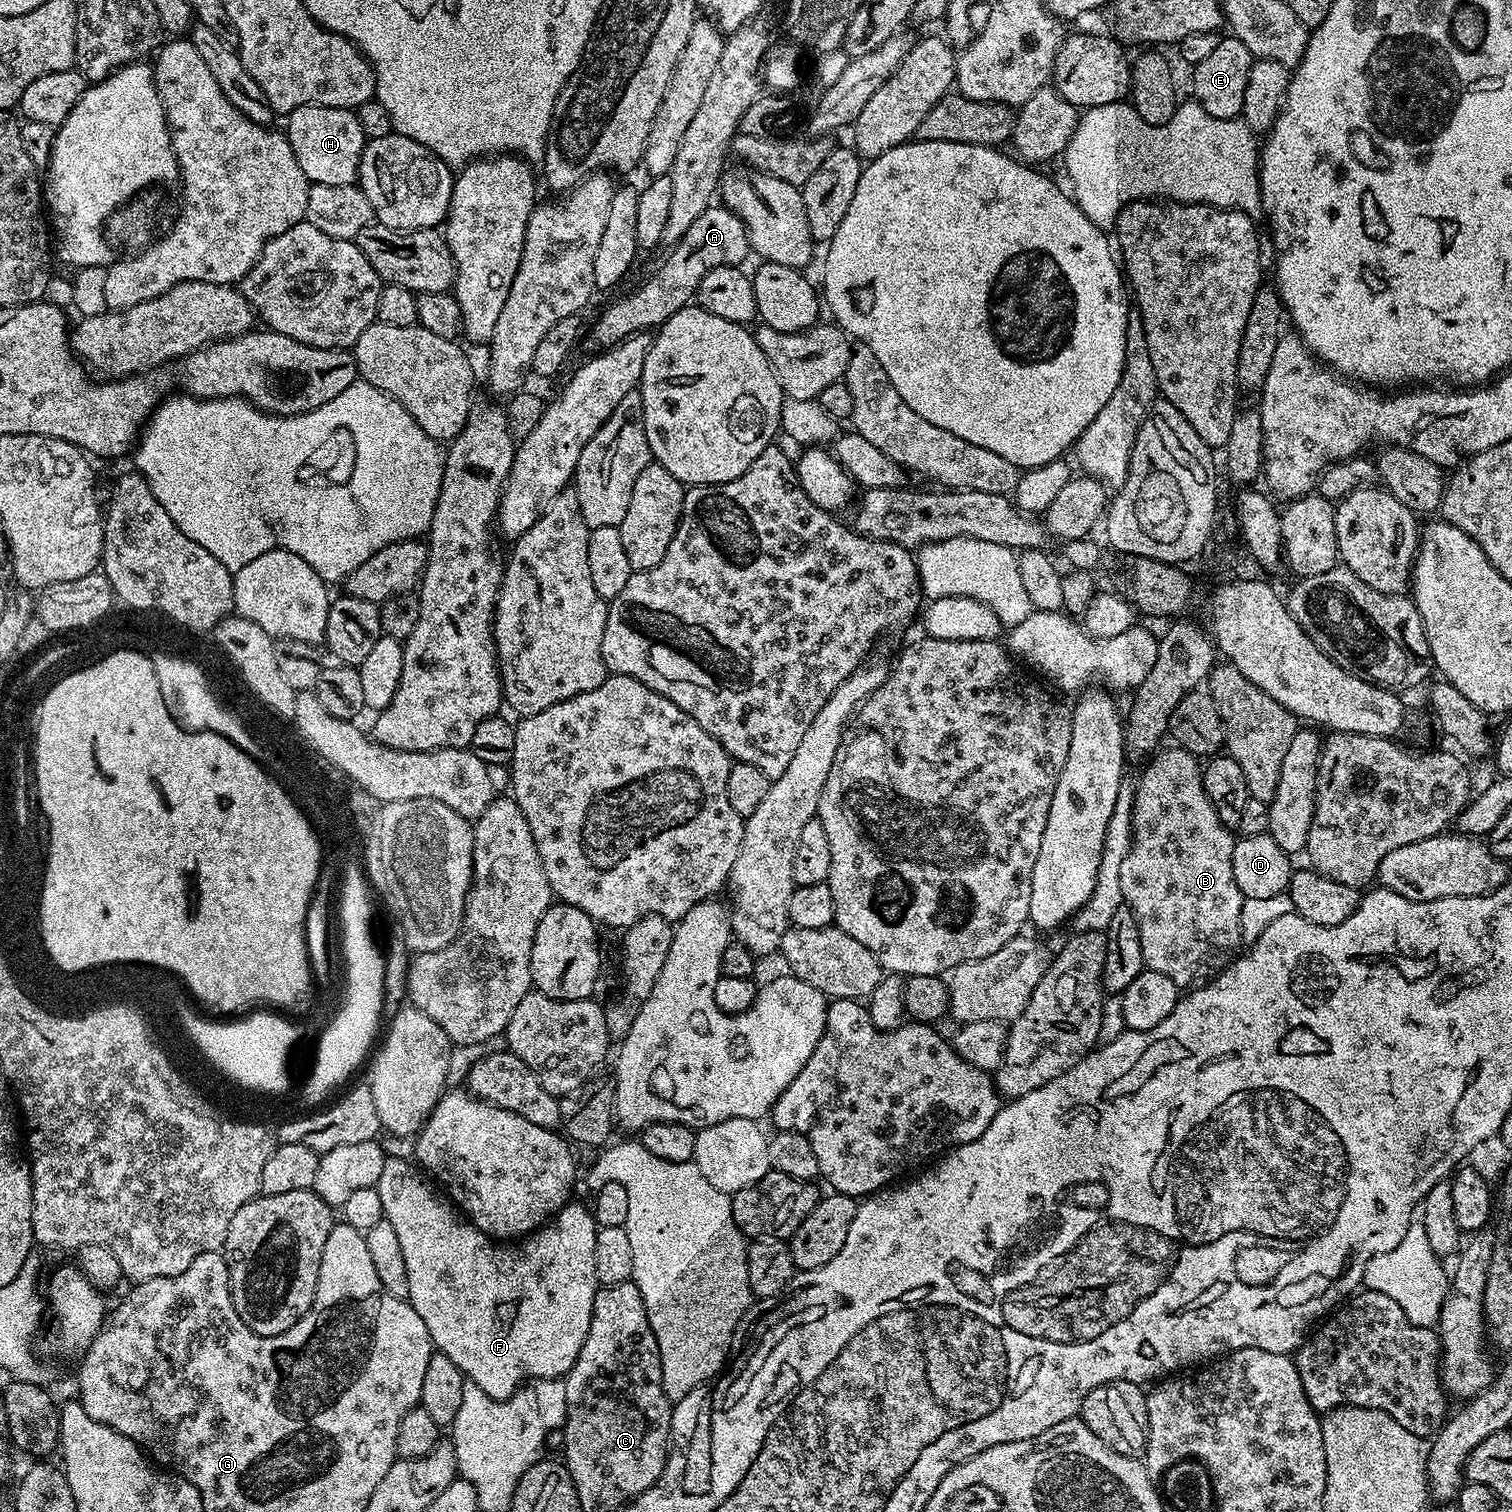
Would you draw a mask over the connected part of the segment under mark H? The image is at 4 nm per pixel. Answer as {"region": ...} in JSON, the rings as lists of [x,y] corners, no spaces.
{"region":[[[303,104],[287,113],[286,120],[290,150],[294,150],[294,158],[298,158],[298,166],[302,166],[302,174],[306,174],[309,185],[346,186],[357,183],[366,137],[353,109]]]}

